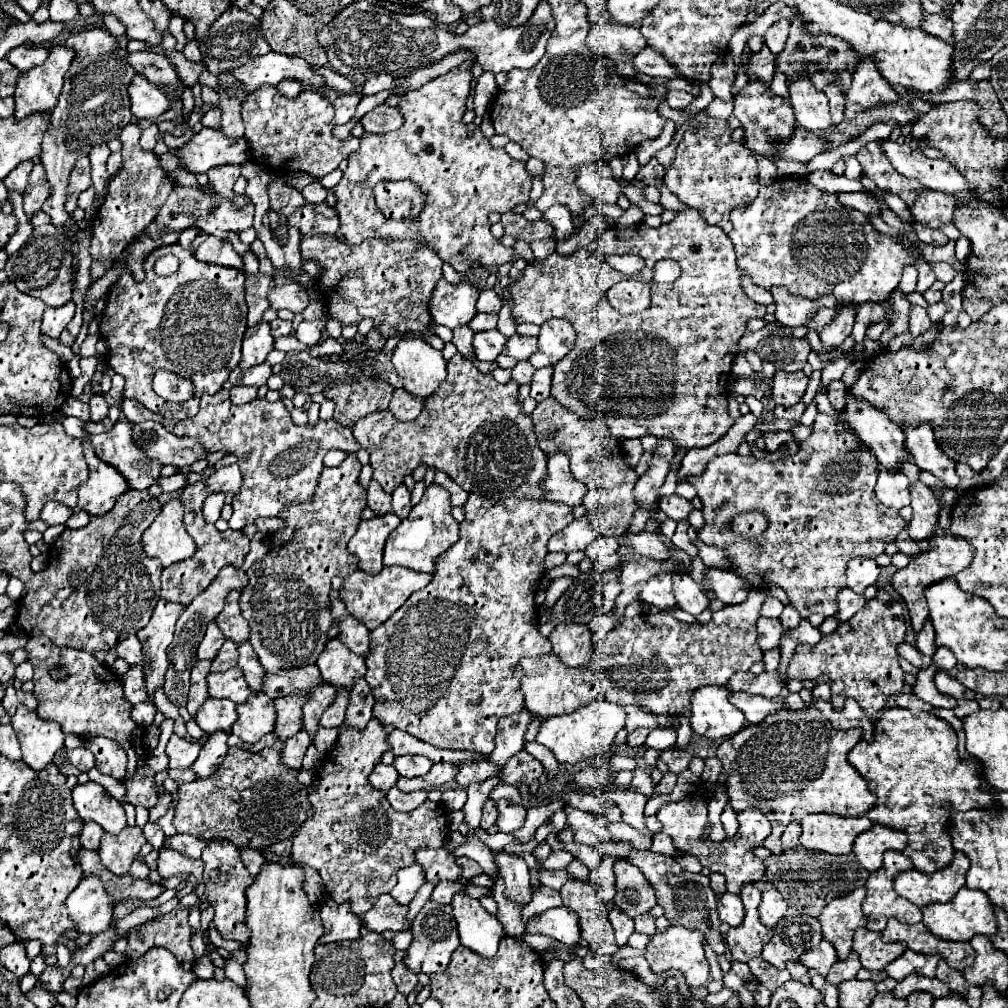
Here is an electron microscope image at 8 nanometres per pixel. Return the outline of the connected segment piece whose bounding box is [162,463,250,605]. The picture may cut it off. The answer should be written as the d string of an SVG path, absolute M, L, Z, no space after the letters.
M232 463L232 465L218 467L218 471L212 473L208 479L198 481L194 485L188 485L180 493L180 501L184 503L184 511L186 511L184 513L184 525L186 525L186 531L196 541L198 549L190 559L174 563L172 567L166 567L162 571L162 597L166 601L188 605L188 603L192 603L192 599L196 599L196 595L200 595L216 579L216 575L220 573L222 567L226 567L226 565L240 567L242 565L244 557L250 551L250 539L244 535L244 531L228 529L228 531L220 533L214 525L206 523L206 519L202 515L202 505L204 505L204 499L208 495L212 495L214 491L222 491L225 493L232 492L236 496L239 494L241 487L242 475L240 475L240 469L238 469L236 463Z

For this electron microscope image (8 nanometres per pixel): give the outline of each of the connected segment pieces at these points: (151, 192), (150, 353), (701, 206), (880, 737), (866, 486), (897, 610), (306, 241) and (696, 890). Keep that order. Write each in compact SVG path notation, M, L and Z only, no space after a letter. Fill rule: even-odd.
M130 123L124 127L124 131L120 133L120 141L122 141L122 157L124 157L124 165L122 169L110 179L108 185L108 195L104 205L98 211L96 221L92 223L92 245L90 245L90 255L94 259L94 267L100 273L108 263L112 263L110 259L118 259L120 253L126 249L128 243L132 243L132 239L136 237L136 233L144 231L152 219L158 215L160 207L164 205L166 197L170 195L170 191L174 189L172 181L168 179L168 175L162 171L162 167L158 165L158 159L154 153L144 151L138 143L142 129L136 123Z
M168 245L168 253L174 253L180 259L178 273L168 275L168 277L156 275L154 273L156 255L150 255L143 263L143 270L146 271L144 281L140 283L134 281L132 273L128 272L114 283L108 295L108 305L100 321L100 333L108 343L108 367L112 367L118 375L126 379L124 397L142 403L146 409L162 417L184 421L198 413L200 397L204 393L214 395L216 391L220 391L222 385L228 381L230 371L238 365L242 337L246 331L248 305L244 301L244 273L242 271L200 263L194 257L194 253L190 253L188 249L180 245ZM158 369L168 369L184 379L190 379L194 385L192 399L184 403L168 403L162 397L158 397L152 389L152 379Z
M706 111L694 117L694 127L688 129L678 143L676 157L664 175L664 183L680 201L698 209L708 223L718 225L726 233L732 231L732 209L752 203L760 189L756 159L740 141L732 141L732 127L728 121L710 117Z
M886 709L882 713L882 719L876 723L876 735L874 741L860 741L850 753L848 761L858 769L858 773L870 783L872 793L878 797L876 807L866 813L866 817L874 823L882 823L888 827L896 827L908 835L908 847L904 849L904 855L910 857L914 869L922 873L934 873L944 869L954 857L952 849L952 837L948 835L948 827L952 827L950 813L952 811L970 811L974 807L980 809L992 809L996 807L996 799L986 791L980 789L980 767L982 763L974 757L962 759L958 755L958 739L954 729L940 717L932 713L912 713L908 709Z
M818 413L812 435L800 443L800 449L794 457L780 461L758 461L754 457L742 457L742 465L736 461L732 465L732 473L740 473L740 479L726 475L726 471L708 469L704 475L696 477L702 481L698 485L698 497L704 503L706 527L698 533L698 539L706 545L720 545L728 551L730 563L738 577L758 585L758 577L762 575L764 582L776 583L784 587L790 603L796 607L800 617L810 617L812 613L822 613L826 617L836 613L836 597L844 589L846 583L846 567L854 557L878 557L884 553L884 547L896 541L898 533L908 525L896 509L882 505L874 495L874 485L880 473L878 461L872 455L866 443L860 443L860 437L850 433L846 425L842 425L844 417L828 417ZM742 511L764 511L772 527L768 527L762 535L755 538L743 538L732 533L731 523Z
M878 595L866 601L866 605L852 619L844 621L834 633L824 635L820 643L816 643L814 647L798 645L788 667L788 677L790 679L818 679L820 675L828 675L828 685L832 689L832 705L836 709L842 709L844 701L848 697L854 697L864 709L864 713L874 715L886 707L888 697L900 693L904 687L904 671L898 665L898 651L896 651L896 647L904 641L904 633L906 633L906 623L904 623L902 605L898 601L888 601L888 599L882 601L882 597Z
M314 235L302 237L302 257L318 261L324 271L318 277L318 289L328 293L328 309L330 317L340 319L344 325L360 323L364 317L374 319L374 327L384 335L392 337L396 333L404 335L408 329L416 333L430 333L428 323L432 317L428 313L428 299L436 287L436 281L442 277L442 259L428 247L424 241L418 239L366 239L360 245L348 245L338 241L334 235Z
M634 849L628 857L630 863L640 867L640 871L646 875L650 885L656 889L658 903L664 907L664 917L672 925L682 925L682 927L694 927L700 929L706 935L706 941L710 947L720 955L724 953L724 939L722 933L718 931L720 921L716 919L716 895L710 889L710 879L704 877L702 873L694 875L684 871L672 857L664 857L652 851L638 851Z

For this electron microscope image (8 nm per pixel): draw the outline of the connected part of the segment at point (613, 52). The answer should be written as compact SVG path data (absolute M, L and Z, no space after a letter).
M592 25L588 35L588 45L594 55L608 59L608 63L622 63L638 55L648 41L638 27L632 25Z

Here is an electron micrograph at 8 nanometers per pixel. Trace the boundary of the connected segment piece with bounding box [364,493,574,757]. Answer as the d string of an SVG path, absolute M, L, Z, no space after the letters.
M470 495L464 509L464 523L460 523L460 541L456 545L452 545L444 555L438 557L436 561L436 573L434 579L420 591L416 591L414 595L410 595L410 599L388 619L384 621L384 625L376 627L370 635L372 635L372 651L366 655L366 665L368 665L368 673L366 673L366 681L372 689L374 695L374 717L384 723L384 725L394 725L406 733L410 733L412 737L430 743L438 749L452 749L452 751L476 751L480 755L490 755L494 751L494 737L496 737L496 725L498 719L504 715L512 715L524 709L524 695L520 691L520 679L522 679L522 667L520 667L520 659L522 657L534 657L534 655L546 655L552 651L552 645L548 639L544 639L538 633L538 607L534 603L534 595L538 591L538 585L542 581L542 577L546 575L546 567L544 567L544 557L548 555L548 539L552 535L556 535L558 531L562 531L564 527L568 527L574 521L572 509L562 505L562 503L542 503L538 499L484 499L480 495Z

